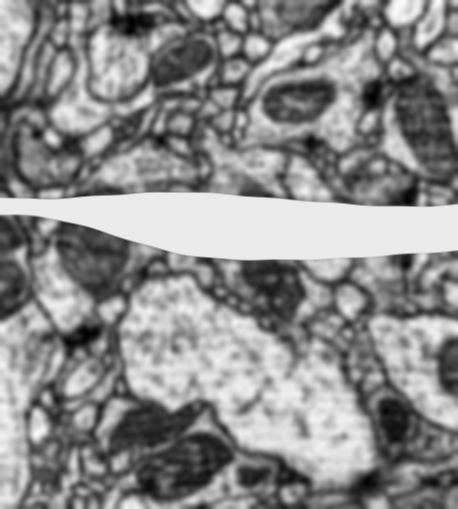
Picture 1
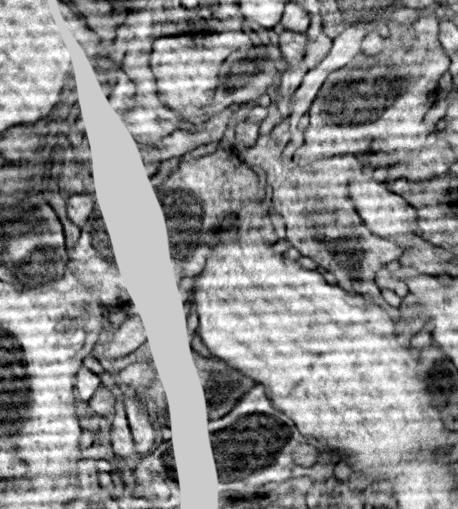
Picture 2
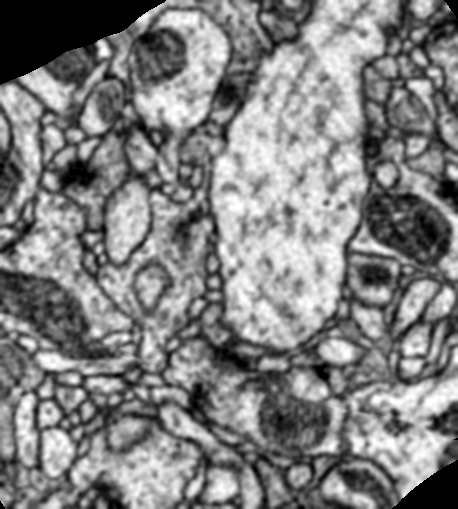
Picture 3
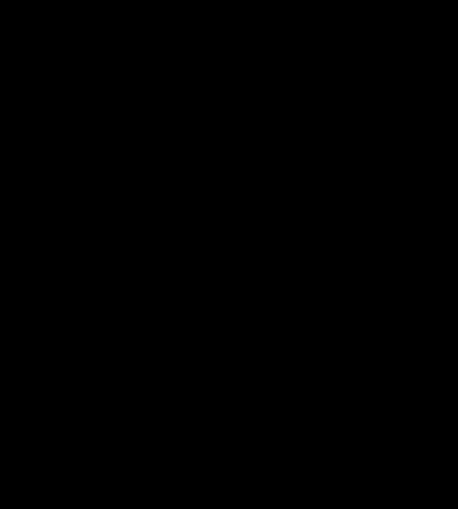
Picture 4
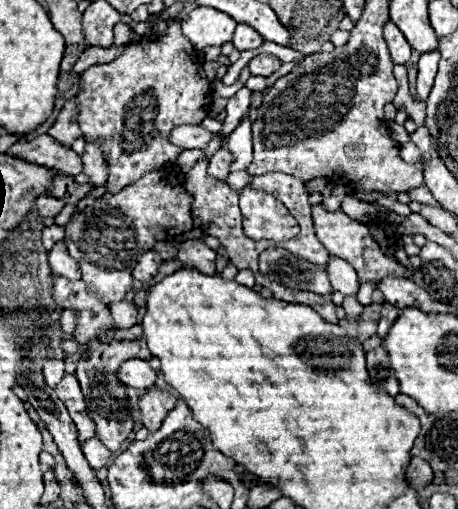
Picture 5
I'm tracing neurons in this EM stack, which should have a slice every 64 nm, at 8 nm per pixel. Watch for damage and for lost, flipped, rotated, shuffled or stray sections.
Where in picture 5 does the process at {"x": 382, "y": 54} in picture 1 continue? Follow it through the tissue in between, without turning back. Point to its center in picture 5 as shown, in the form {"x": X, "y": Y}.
{"x": 400, "y": 50}

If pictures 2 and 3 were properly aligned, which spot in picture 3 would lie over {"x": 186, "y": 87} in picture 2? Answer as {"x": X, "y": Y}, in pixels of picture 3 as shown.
{"x": 165, "y": 474}

